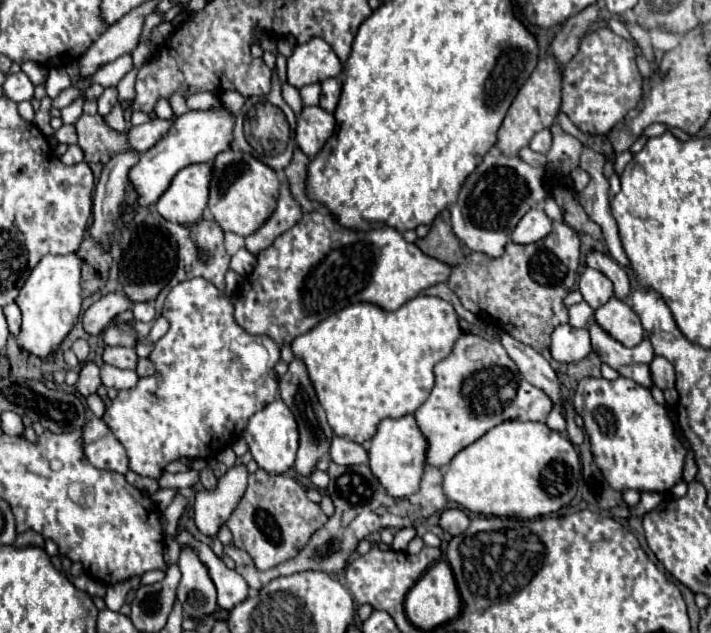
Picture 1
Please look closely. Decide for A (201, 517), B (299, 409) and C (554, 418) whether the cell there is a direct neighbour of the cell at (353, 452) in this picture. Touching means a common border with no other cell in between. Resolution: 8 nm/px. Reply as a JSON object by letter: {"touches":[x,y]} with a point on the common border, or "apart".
{"A":"apart","B":{"touches":[329,446]},"C":"apart"}

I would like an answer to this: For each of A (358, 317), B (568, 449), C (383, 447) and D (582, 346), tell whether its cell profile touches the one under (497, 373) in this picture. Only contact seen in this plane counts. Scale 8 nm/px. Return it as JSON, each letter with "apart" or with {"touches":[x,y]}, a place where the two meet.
{"A":{"touches":[434,376]},"B":{"touches":[489,430]},"C":{"touches":[425,437]},"D":"apart"}

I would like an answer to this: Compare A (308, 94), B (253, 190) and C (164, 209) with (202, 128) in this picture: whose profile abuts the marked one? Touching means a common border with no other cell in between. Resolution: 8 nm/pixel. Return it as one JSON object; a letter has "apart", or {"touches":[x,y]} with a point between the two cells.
{"A":"apart","B":{"touches":[219,153]},"C":{"touches":[176,174]}}

